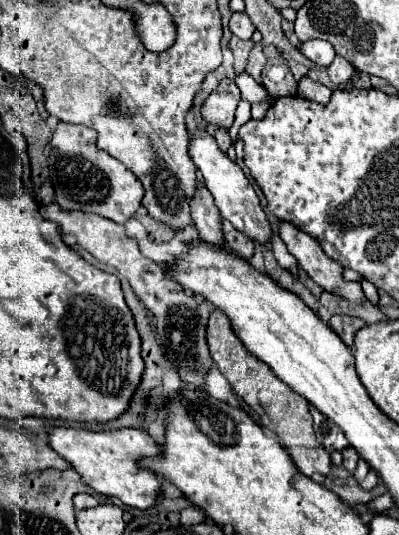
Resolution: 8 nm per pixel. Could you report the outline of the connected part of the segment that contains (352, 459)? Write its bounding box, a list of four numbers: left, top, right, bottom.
[342,446,358,472]

